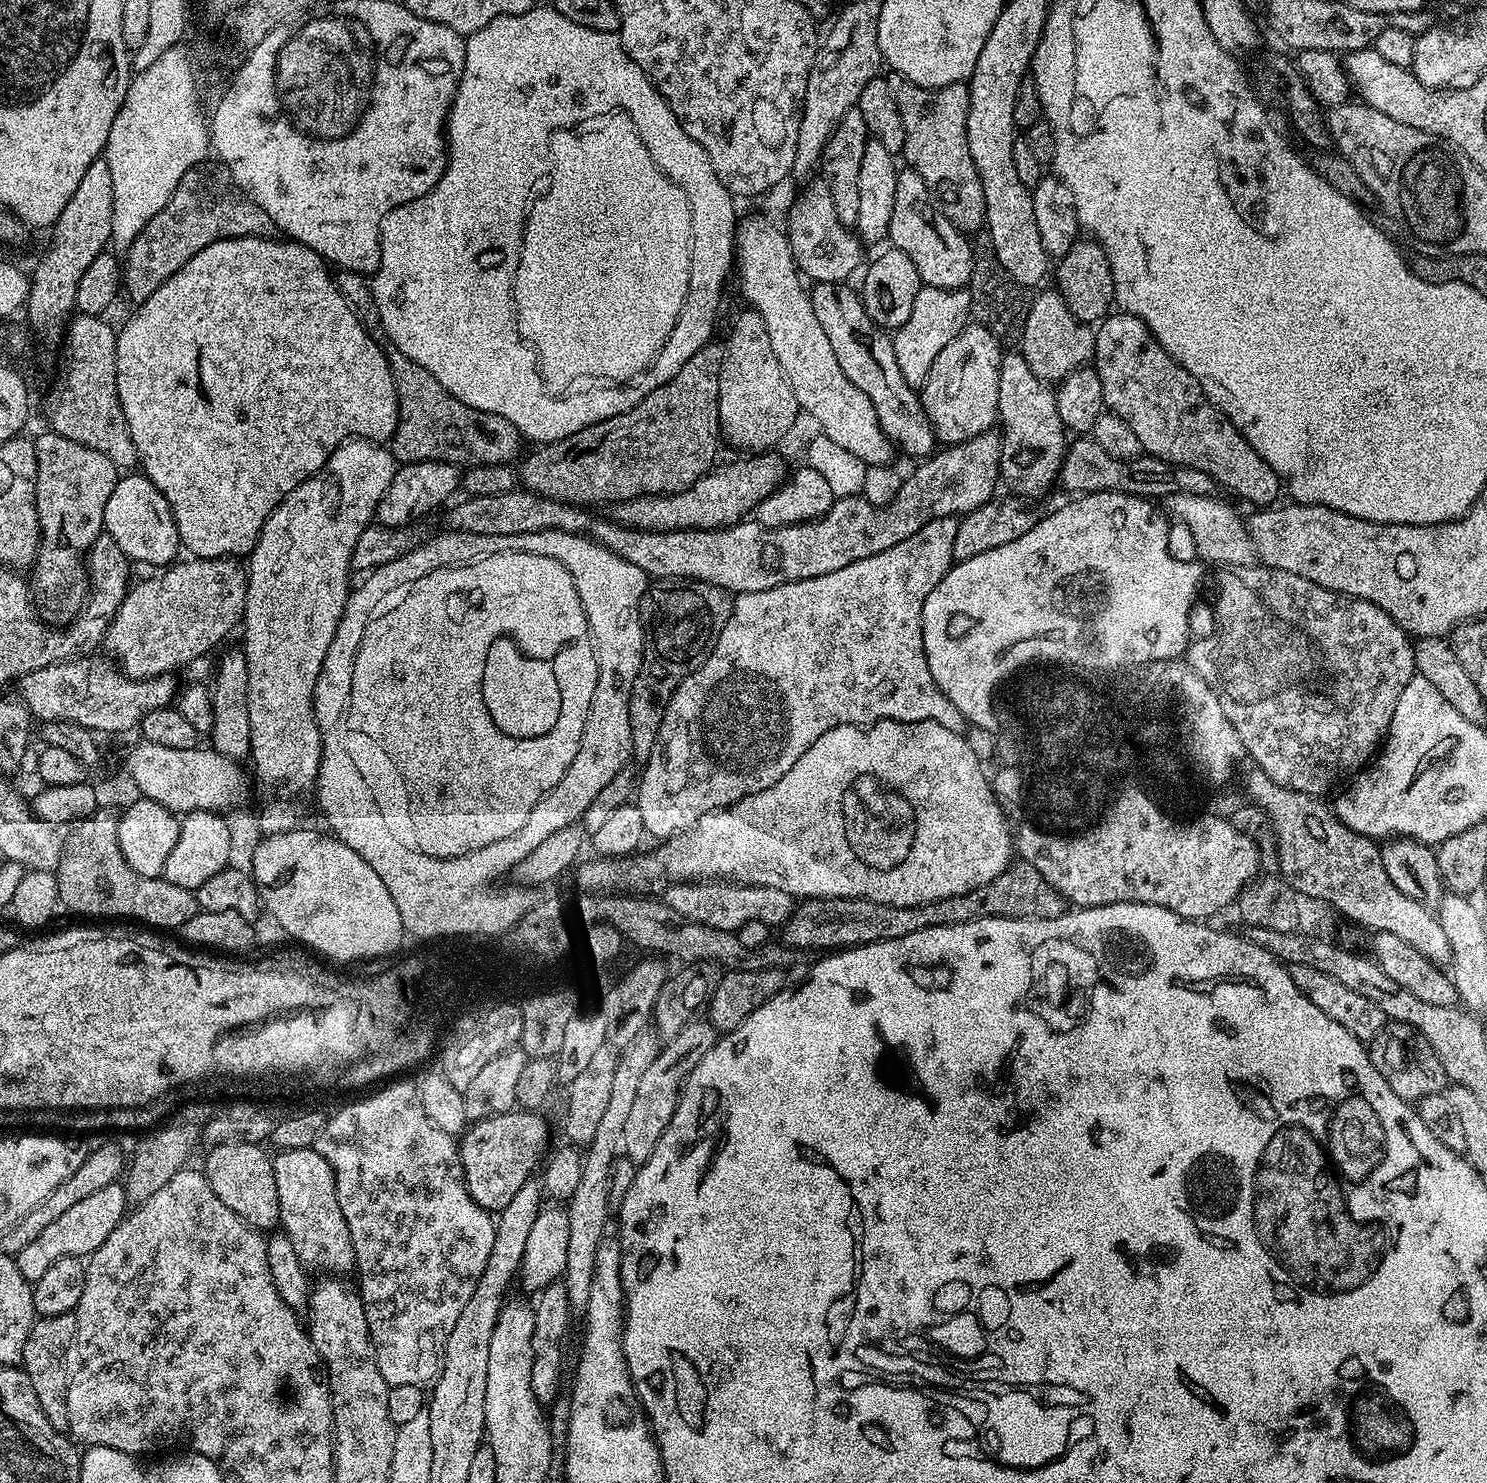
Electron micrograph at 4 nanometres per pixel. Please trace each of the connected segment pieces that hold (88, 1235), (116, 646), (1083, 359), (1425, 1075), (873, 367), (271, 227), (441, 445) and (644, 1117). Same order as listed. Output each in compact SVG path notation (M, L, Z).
M120 1182L90 1194L90 1198L82 1198L82 1202L77 1202L71 1210L66 1210L66 1214L60 1215L52 1225L46 1226L46 1230L42 1230L42 1234L38 1234L38 1238L34 1238L34 1242L26 1246L26 1250L17 1254L14 1259L18 1270L29 1282L35 1282L42 1278L42 1274L46 1274L46 1270L50 1270L50 1266L54 1266L54 1262L58 1262L58 1258L91 1257L98 1246L102 1246L102 1242L106 1242L106 1238L110 1238L112 1231L119 1226L128 1207L124 1185Z
M187 562L180 566L162 573L157 580L142 581L124 598L124 640L109 639L106 648L124 656L122 670L131 680L175 673L175 668L190 663L199 652L210 651L219 636L241 623L246 594L240 594L236 586L216 586L212 574L202 574Z
M1059 291L1044 292L1037 300L1033 299L1028 306L1028 317L1024 323L1024 330L1018 341L1018 351L1026 358L1030 370L1039 380L1045 382L1059 382L1071 374L1074 370L1085 367L1096 355L1096 333L1089 325L1083 324L1081 320L1070 311L1066 302L1061 298Z
M1389 1023L1371 1041L1370 1055L1382 1078L1390 1082L1390 1090L1403 1100L1418 1102L1424 1096L1435 1096L1443 1093L1449 1083L1448 1075L1442 1070L1442 1062L1438 1062L1434 1054L1434 1046L1430 1046L1430 1042L1426 1042L1426 1038L1422 1038L1422 1034L1408 1024Z
M847 283L838 284L816 284L811 289L810 295L814 306L814 318L818 318L822 325L822 331L826 334L826 339L830 341L830 347L834 349L834 358L838 358L838 366L842 366L842 374L870 398L874 410L878 414L878 422L882 426L884 433L892 441L897 449L900 448L908 456L920 456L916 458L927 458L933 455L938 441L932 432L932 423L929 422L924 407L920 405L920 393L912 388L902 378L902 370L898 370L898 358L894 358L894 346L892 336L885 329L877 328L873 324L870 314L866 314L864 304L855 291L848 289Z
M208 163L196 164L190 170L186 170L186 174L182 174L182 182L178 182L170 202L166 202L166 206L162 206L162 210L158 210L158 214L154 214L150 222L146 222L144 229L132 239L132 245L126 249L128 261L125 259L122 264L122 288L126 296L128 292L133 305L141 304L146 298L150 298L150 294L154 294L154 290L158 290L158 286L162 286L166 278L178 274L178 270L182 270L182 266L186 266L186 262L190 262L190 258L198 254L198 250L206 250L206 246L219 240L233 240L243 236L268 238L277 231L270 214L266 214L266 210L262 210L258 202L254 202L244 193L244 188L238 186L238 182L225 164Z
M385 343L383 350L396 383L400 417L390 441L390 451L400 464L433 460L473 468L483 464L513 463L512 459L519 454L522 445L521 434L514 422L506 422L504 416L458 402L458 398L454 398L450 390L430 374L430 370L422 370L418 362L410 362L410 358L406 358L406 354L399 352L394 345Z
M697 1018L661 1047L658 1058L654 1058L650 1070L646 1070L641 1084L638 1085L638 1094L626 1121L622 1152L633 1160L633 1165L645 1164L650 1154L654 1154L658 1138L662 1138L666 1126L670 1126L670 1118L674 1118L674 1110L680 1101L680 1090L684 1087L685 1080L717 1039L716 1027L709 1024L707 1019Z

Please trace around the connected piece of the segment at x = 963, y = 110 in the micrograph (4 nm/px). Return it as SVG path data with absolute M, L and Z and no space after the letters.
M892 72L887 77L890 90L894 90L894 98L898 102L898 110L902 114L902 126L906 130L903 159L908 159L907 167L917 172L926 182L932 199L938 205L944 217L965 234L975 234L985 227L986 198L982 194L982 178L978 178L978 170L974 166L974 158L970 158L970 146L966 142L966 118L970 110L970 94L967 83L951 84L941 88L923 88L910 82L902 74Z

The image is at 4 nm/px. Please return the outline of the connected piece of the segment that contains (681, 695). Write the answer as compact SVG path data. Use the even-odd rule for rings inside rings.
M955 516L946 518L934 518L918 530L918 534L910 534L910 538L902 538L898 546L890 546L890 550L882 550L882 554L870 554L870 558L862 558L858 562L850 562L850 566L842 566L842 570L834 570L834 574L822 574L818 578L806 578L802 582L786 582L774 586L770 590L758 590L757 592L741 592L732 601L732 613L722 626L722 634L718 634L718 642L712 647L712 652L698 670L694 670L674 690L674 698L670 698L670 706L666 710L666 718L662 718L662 730L658 730L658 742L650 754L647 764L643 765L638 776L638 787L634 797L634 803L638 810L642 810L642 822L645 833L649 837L667 838L681 832L687 832L694 827L700 819L711 812L718 812L721 808L729 808L731 804L737 804L742 798L750 794L758 794L782 774L787 774L790 766L826 734L834 726L843 724L859 724L867 726L875 724L877 720L897 720L907 724L917 724L933 720L935 724L946 726L946 730L954 730L961 734L967 733L970 725L964 719L962 710L938 690L934 682L934 674L930 674L930 666L926 662L926 650L922 638L922 610L930 590L942 582L942 578L948 573L954 561L954 542L958 534L960 520Z

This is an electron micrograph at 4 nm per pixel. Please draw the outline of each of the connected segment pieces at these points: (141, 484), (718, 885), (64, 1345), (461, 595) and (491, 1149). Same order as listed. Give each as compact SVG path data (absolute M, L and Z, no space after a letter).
M124 474L106 502L104 532L107 539L118 542L118 546L128 556L129 561L140 564L162 564L172 559L180 548L178 526L166 498L153 486L151 480L143 474Z
M677 881L667 888L664 902L676 915L727 932L737 932L750 921L762 921L772 928L781 927L792 916L796 905L792 896L774 887L742 885L729 881Z
M71 1312L39 1317L33 1323L30 1334L26 1338L22 1367L30 1378L30 1386L34 1386L34 1394L38 1398L38 1406L42 1406L42 1414L46 1414L50 1426L54 1426L56 1432L68 1432L66 1390L70 1371L70 1353L73 1351L75 1339L76 1318Z
M499 552L473 564L463 564L460 568L443 568L434 574L426 574L426 578L405 591L392 607L373 618L370 626L366 626L366 634L362 634L362 643L364 648L358 648L360 660L354 660L356 688L352 688L352 724L377 736L384 748L396 756L399 767L408 772L420 844L424 844L428 852L448 856L451 852L473 852L482 846L490 846L490 842L518 834L518 830L526 826L532 807L551 788L558 786L558 782L562 782L562 774L566 774L570 762L574 762L574 754L578 754L586 718L590 714L594 690L598 686L598 662L592 648L592 631L588 628L574 578L566 566L554 558L538 554Z
M513 1110L475 1121L458 1144L464 1181L473 1202L487 1212L501 1212L525 1182L533 1179L536 1160L545 1159L547 1144L548 1124L532 1110Z

